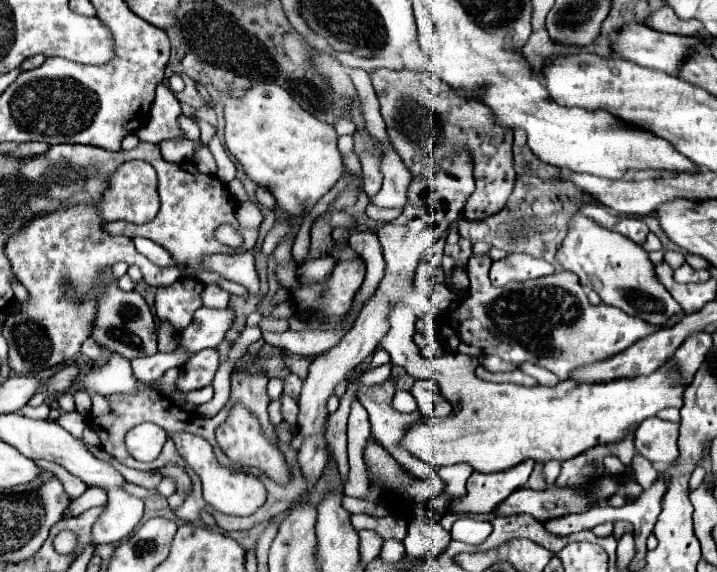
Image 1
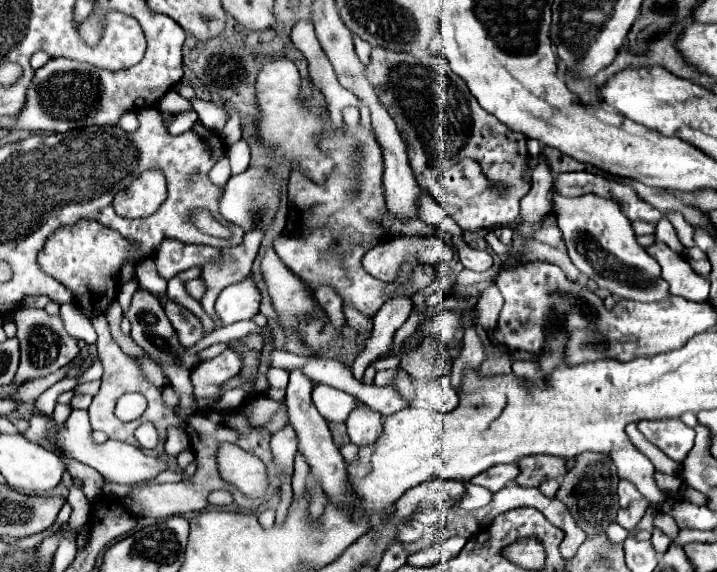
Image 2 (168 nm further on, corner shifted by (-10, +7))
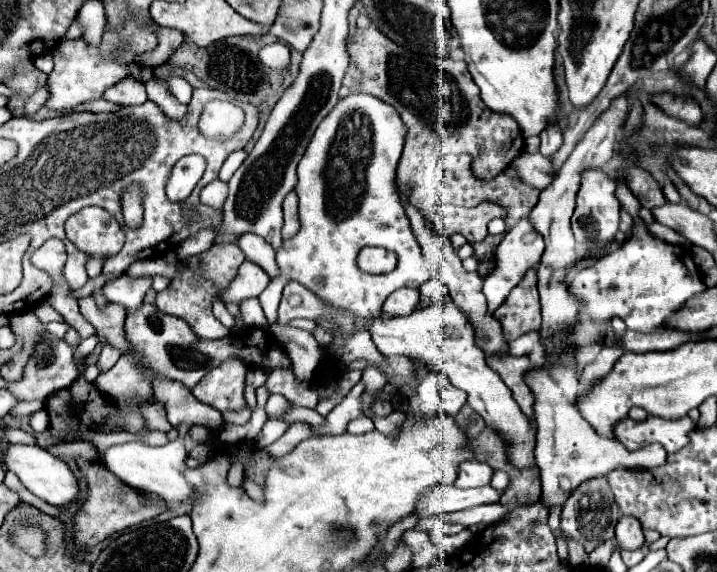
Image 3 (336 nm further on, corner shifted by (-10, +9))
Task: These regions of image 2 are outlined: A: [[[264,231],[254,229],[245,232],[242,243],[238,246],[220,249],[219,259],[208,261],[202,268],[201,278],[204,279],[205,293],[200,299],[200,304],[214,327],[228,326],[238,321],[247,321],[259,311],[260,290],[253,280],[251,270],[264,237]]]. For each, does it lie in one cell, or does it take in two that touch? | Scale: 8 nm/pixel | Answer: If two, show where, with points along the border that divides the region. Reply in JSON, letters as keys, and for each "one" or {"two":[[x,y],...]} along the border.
{"A":{"two":[[250,275],[248,274],[239,281],[230,283],[216,297],[214,311],[220,324]]}}

